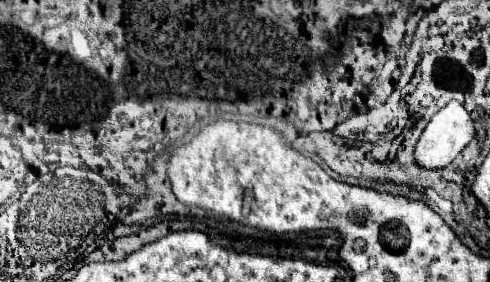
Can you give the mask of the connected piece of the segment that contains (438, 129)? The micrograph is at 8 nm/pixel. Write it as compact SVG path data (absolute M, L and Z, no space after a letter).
M456 100L448 102L442 110L438 110L432 120L428 122L426 130L422 132L418 144L416 144L416 152L414 152L414 158L420 166L424 168L444 168L448 166L456 156L458 152L474 138L474 120L470 116L470 112Z

